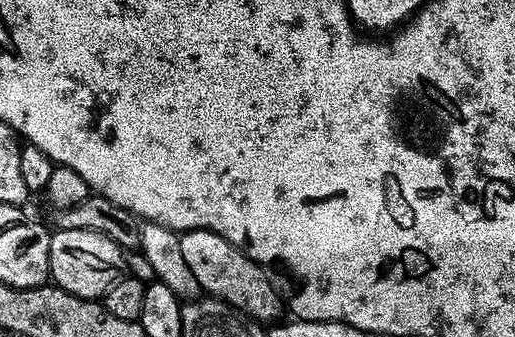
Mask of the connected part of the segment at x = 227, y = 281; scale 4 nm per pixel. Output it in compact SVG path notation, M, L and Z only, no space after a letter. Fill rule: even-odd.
M185 231L180 234L179 240L181 253L189 264L193 277L197 277L200 288L210 298L220 299L230 307L244 311L249 318L256 321L275 321L282 316L279 314L285 311L284 296L282 299L278 289L271 284L271 279L267 276L270 274L260 264L252 261L244 251L212 231Z

